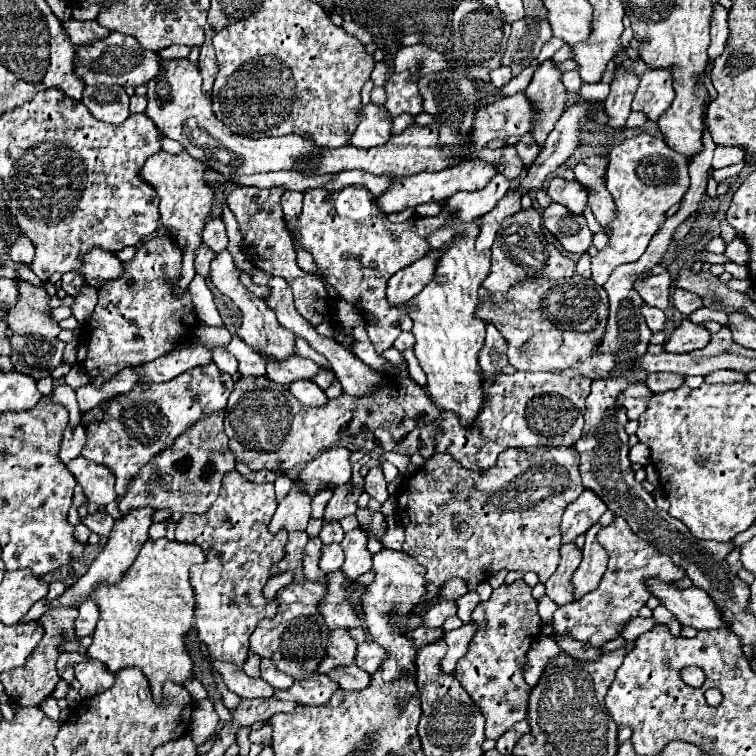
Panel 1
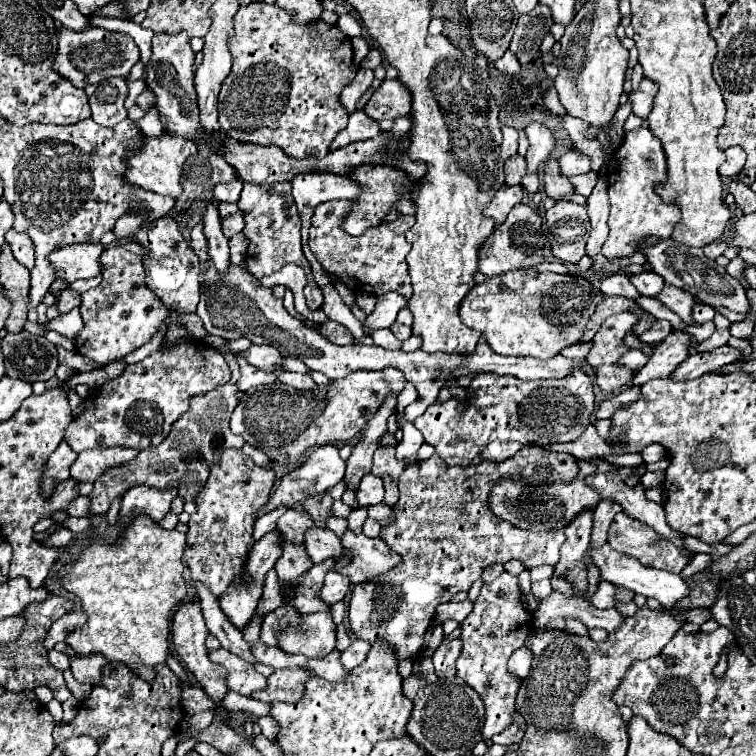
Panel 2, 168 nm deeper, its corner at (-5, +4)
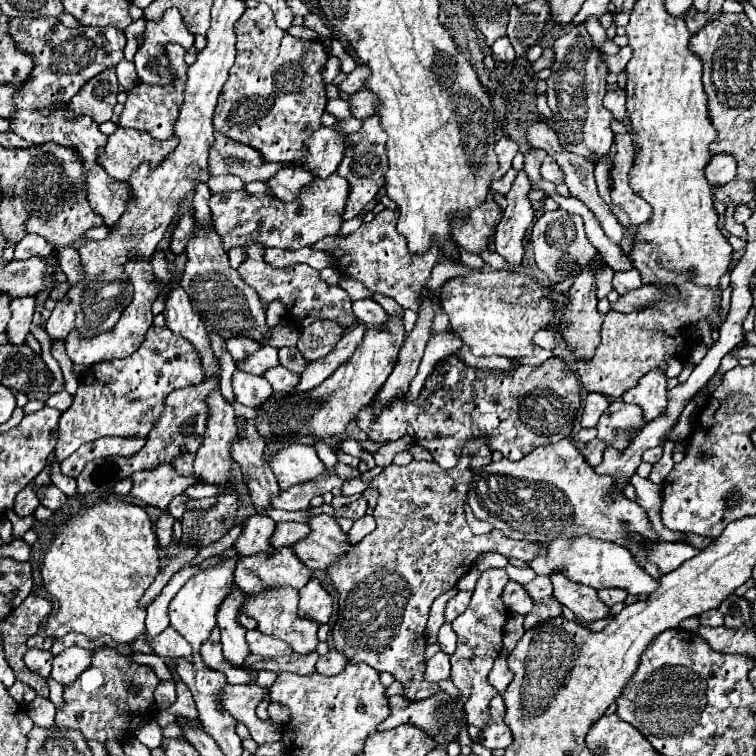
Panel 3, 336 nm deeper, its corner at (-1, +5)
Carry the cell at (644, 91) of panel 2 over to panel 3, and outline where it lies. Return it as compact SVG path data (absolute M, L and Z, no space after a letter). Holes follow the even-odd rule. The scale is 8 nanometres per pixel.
M621 88L617 90L611 90L605 94L603 98L603 104L609 112L613 112L613 118L623 122L627 118L627 108L625 108L625 92Z

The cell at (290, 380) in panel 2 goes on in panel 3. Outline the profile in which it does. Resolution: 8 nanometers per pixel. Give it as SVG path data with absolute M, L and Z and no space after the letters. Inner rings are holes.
M283 366L269 368L269 370L263 374L263 378L267 378L267 380L271 382L273 390L279 392L279 394L291 392L291 388L295 388L295 384L299 382L299 374L287 370L287 368L283 368Z

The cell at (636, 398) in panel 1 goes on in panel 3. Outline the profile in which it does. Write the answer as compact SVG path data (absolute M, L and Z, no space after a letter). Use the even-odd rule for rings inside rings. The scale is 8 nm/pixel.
M587 394L585 404L583 404L583 416L581 416L581 426L583 428L595 428L599 416L605 412L609 406L607 398L601 394Z

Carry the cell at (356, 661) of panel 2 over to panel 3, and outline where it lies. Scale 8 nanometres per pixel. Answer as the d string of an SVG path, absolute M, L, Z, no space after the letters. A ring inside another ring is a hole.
M335 648L329 650L325 656L321 656L315 664L315 672L317 674L323 674L323 676L335 676L339 674L343 668L347 666L347 660L345 656L341 656Z

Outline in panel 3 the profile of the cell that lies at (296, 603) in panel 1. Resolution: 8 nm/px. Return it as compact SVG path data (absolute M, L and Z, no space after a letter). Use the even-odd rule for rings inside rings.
M253 514L241 524L241 536L235 540L235 550L241 556L253 556L265 550L273 550L269 538L275 530L275 522L269 516Z

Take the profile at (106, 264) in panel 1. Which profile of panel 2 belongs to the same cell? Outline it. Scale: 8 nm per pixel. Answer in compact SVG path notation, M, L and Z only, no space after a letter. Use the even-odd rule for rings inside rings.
M79 243L53 251L49 255L49 261L57 269L59 279L73 283L77 279L91 279L101 275L101 261L99 261L101 253L103 253L101 243L97 245Z

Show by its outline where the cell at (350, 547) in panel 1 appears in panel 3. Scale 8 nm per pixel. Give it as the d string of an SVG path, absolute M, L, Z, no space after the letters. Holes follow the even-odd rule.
M309 580L299 592L299 616L307 620L317 620L317 624L327 624L331 616L331 596L317 582Z

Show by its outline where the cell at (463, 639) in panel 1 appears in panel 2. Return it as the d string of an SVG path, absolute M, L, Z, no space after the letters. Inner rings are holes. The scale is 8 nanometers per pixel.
M443 639L437 651L433 653L433 665L437 677L455 677L455 659L461 653L459 639Z

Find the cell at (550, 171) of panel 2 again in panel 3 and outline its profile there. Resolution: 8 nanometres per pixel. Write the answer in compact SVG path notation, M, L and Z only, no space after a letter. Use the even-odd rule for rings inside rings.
M535 148L525 154L525 166L523 166L523 170L527 172L527 176L529 176L529 180L531 180L533 184L537 184L537 182L541 180L539 166L541 166L541 162L543 162L545 156L547 156L547 154L545 154L543 150L535 150Z

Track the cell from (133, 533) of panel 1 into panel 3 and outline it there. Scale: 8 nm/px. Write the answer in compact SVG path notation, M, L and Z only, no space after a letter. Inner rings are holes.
M159 464L157 468L135 472L131 478L133 478L131 496L161 510L167 510L169 502L177 494L199 482L197 474L181 476L171 464Z

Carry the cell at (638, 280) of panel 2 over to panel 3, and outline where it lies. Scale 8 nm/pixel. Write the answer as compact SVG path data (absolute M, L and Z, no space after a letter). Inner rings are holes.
M635 268L627 270L627 272L615 272L615 276L613 276L613 290L619 294L625 294L639 286L641 286L641 276Z

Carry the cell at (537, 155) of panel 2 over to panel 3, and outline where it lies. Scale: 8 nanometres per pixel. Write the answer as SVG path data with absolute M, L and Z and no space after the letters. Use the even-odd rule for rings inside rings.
M521 170L517 172L517 178L509 194L505 196L507 208L495 232L497 254L505 258L505 262L509 264L509 270L519 270L521 258L523 258L523 238L535 218L535 210L531 208L527 194L529 194L529 178L525 170Z

